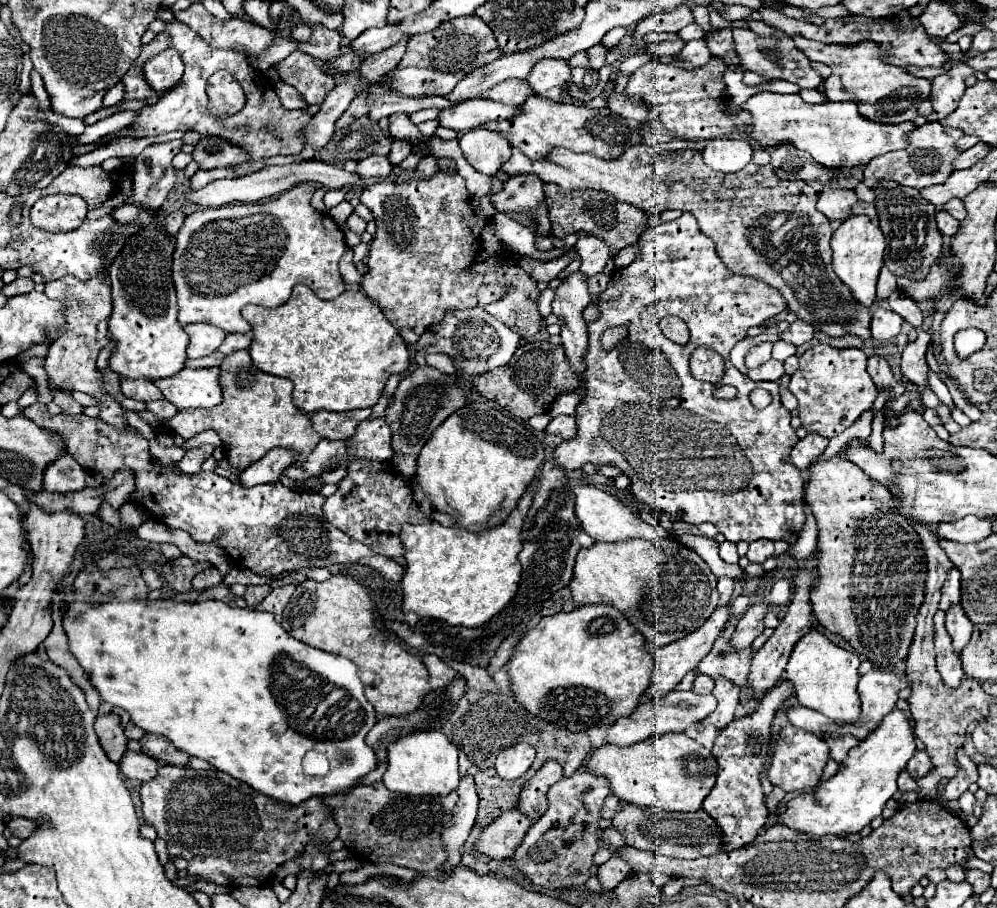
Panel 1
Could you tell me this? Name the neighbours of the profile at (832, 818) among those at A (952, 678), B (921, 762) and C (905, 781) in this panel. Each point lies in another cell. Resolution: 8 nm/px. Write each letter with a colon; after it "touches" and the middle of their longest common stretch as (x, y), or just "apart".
A: apart
B: touches (910, 758)
C: touches (897, 778)

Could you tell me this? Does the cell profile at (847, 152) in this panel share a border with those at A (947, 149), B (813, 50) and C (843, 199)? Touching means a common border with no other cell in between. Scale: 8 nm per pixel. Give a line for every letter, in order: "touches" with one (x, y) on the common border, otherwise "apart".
A: touches (894, 150)
B: touches (859, 112)
C: apart

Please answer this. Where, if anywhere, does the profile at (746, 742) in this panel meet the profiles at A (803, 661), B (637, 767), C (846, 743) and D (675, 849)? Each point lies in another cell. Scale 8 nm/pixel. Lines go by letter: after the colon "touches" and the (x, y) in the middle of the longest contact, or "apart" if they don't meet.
A: touches (790, 683)
B: touches (716, 777)
C: apart
D: touches (717, 826)

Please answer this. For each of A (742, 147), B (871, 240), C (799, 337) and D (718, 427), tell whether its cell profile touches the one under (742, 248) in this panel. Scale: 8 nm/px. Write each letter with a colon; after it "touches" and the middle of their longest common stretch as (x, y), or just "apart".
A: touches (710, 166)
B: touches (844, 283)
C: touches (809, 322)
D: touches (728, 267)

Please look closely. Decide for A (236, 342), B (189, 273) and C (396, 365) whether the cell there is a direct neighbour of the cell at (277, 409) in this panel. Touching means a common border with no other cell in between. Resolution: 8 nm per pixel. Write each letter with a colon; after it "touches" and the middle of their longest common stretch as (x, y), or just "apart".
A: touches (236, 351)
B: apart
C: touches (279, 376)

